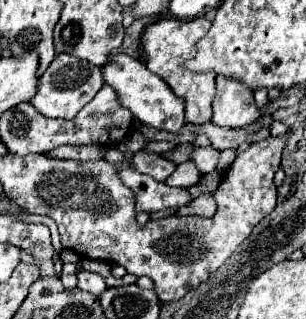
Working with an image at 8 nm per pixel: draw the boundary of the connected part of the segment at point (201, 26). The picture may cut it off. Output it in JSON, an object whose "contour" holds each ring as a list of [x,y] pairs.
{"contour":[[[197,16],[195,20],[179,20],[179,18],[161,18],[147,26],[147,30],[141,36],[141,46],[147,56],[145,64],[147,68],[163,78],[169,88],[185,100],[185,120],[191,124],[203,124],[209,122],[213,116],[213,96],[215,96],[215,72],[191,72],[185,68],[185,62],[197,56],[197,42],[207,34],[211,28],[211,22],[203,16]]]}

